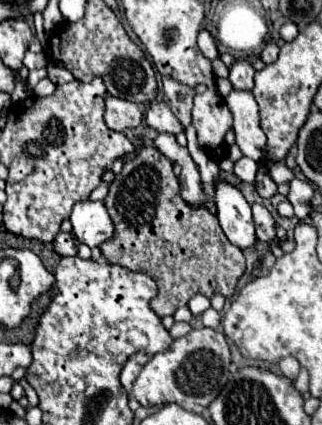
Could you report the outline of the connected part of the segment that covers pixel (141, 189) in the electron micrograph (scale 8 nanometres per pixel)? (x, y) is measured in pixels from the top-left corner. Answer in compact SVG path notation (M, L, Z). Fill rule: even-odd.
M143 147L137 157L123 165L123 171L109 187L105 207L115 223L115 235L101 243L99 249L109 263L143 271L155 279L159 295L151 301L151 309L159 317L173 315L197 293L205 297L213 293L231 297L235 293L239 277L247 271L243 251L223 235L207 207L193 207L183 201L173 163L159 155L155 147Z

